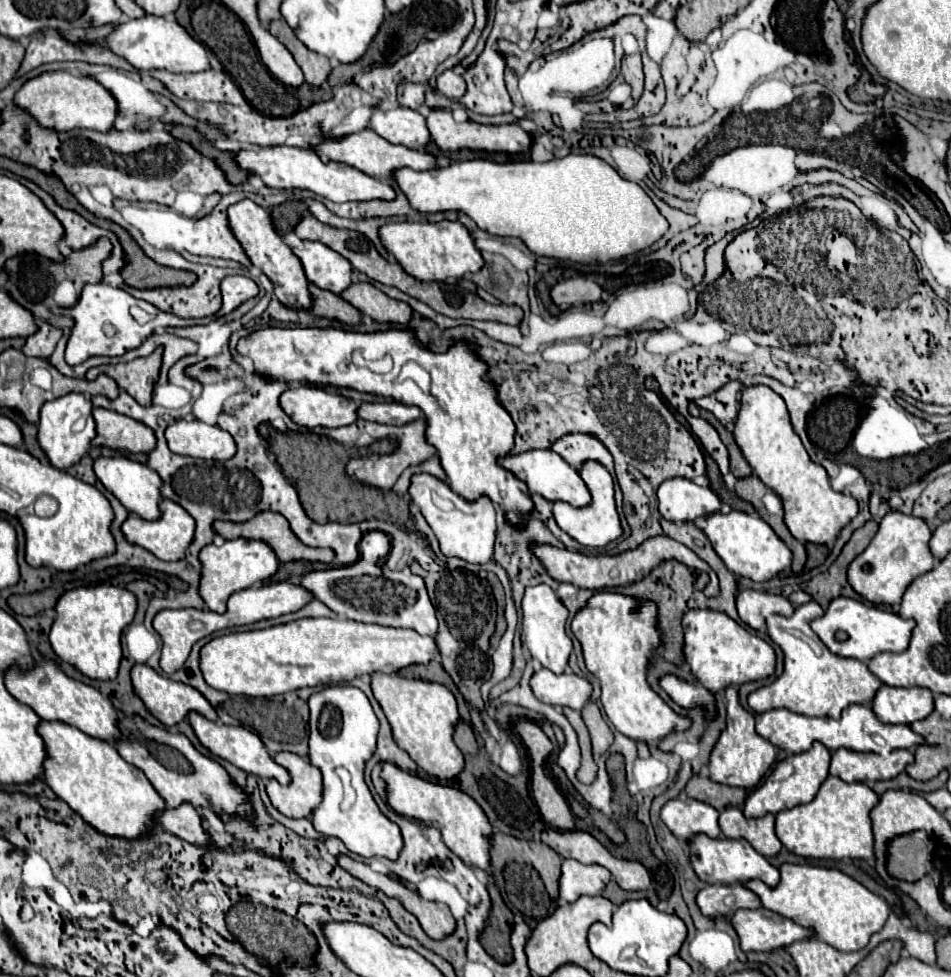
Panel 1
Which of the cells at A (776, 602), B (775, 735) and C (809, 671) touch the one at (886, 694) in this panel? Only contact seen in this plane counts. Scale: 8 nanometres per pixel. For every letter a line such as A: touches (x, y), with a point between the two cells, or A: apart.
A: apart
B: touches (885, 722)
C: touches (874, 695)

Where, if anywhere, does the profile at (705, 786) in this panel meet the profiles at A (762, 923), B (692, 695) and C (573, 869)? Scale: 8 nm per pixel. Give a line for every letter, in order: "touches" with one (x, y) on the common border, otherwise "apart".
A: apart
B: apart
C: apart

